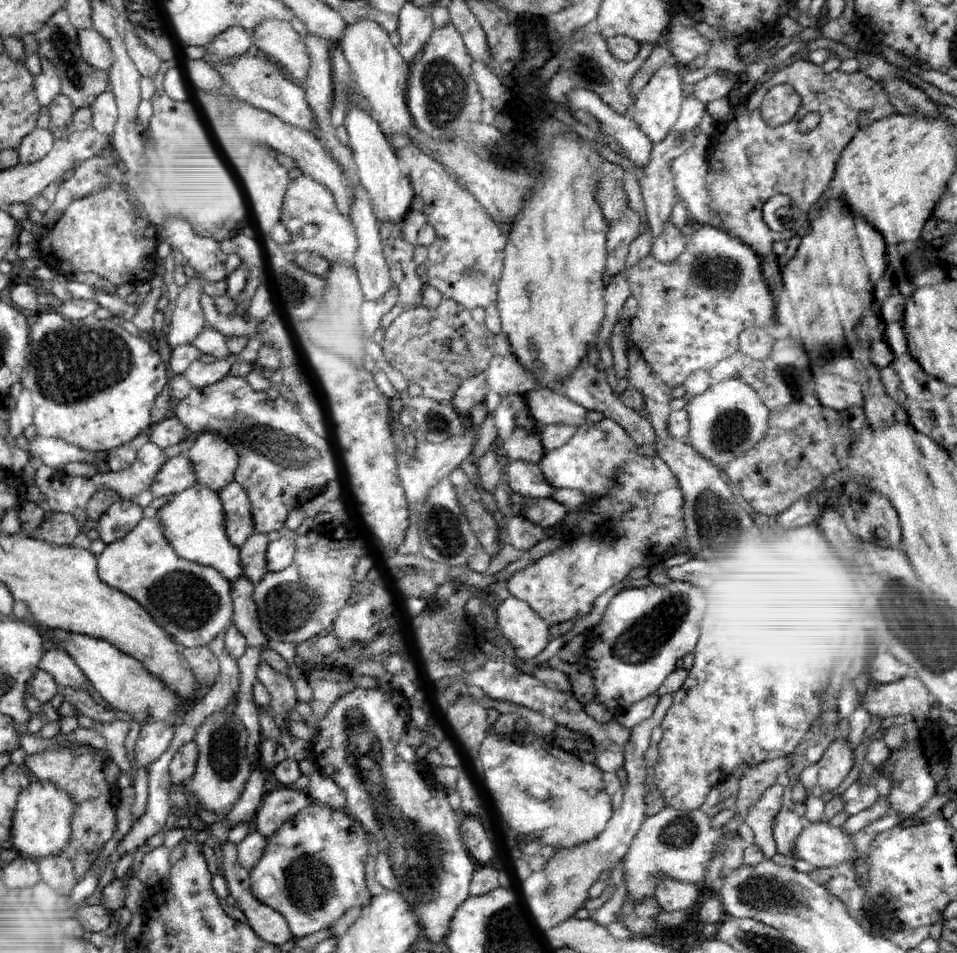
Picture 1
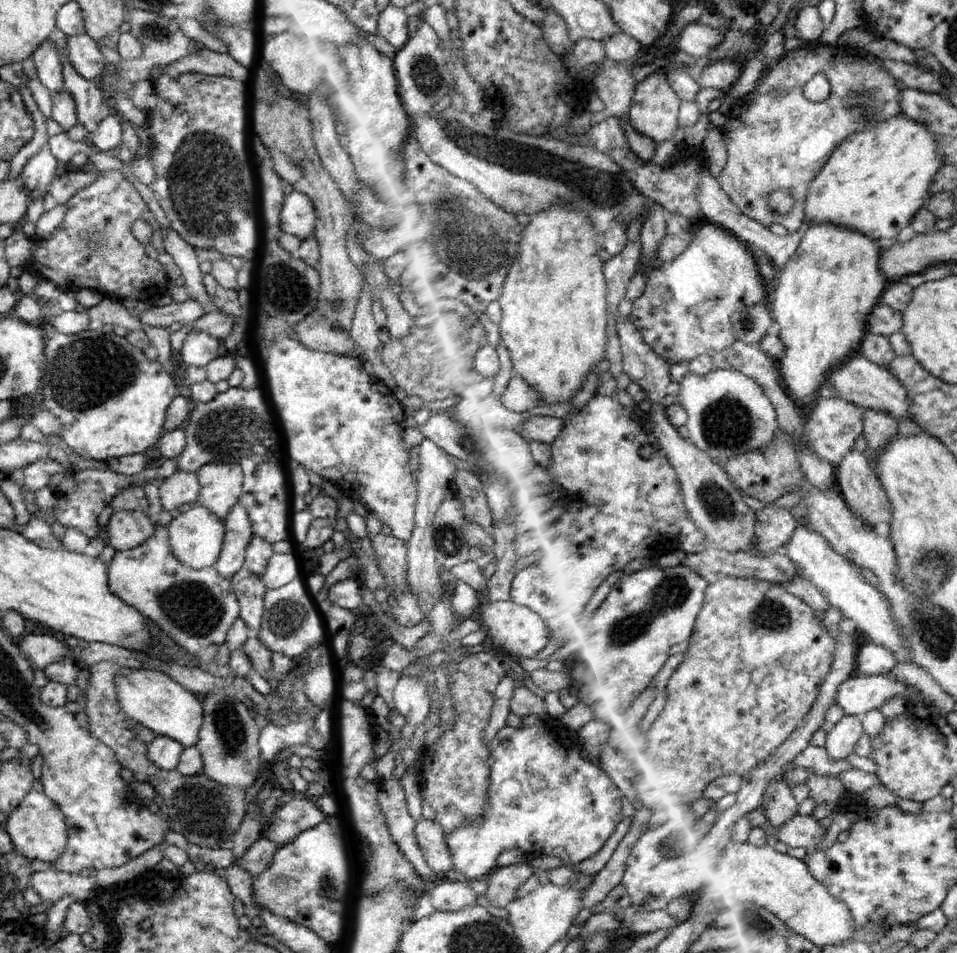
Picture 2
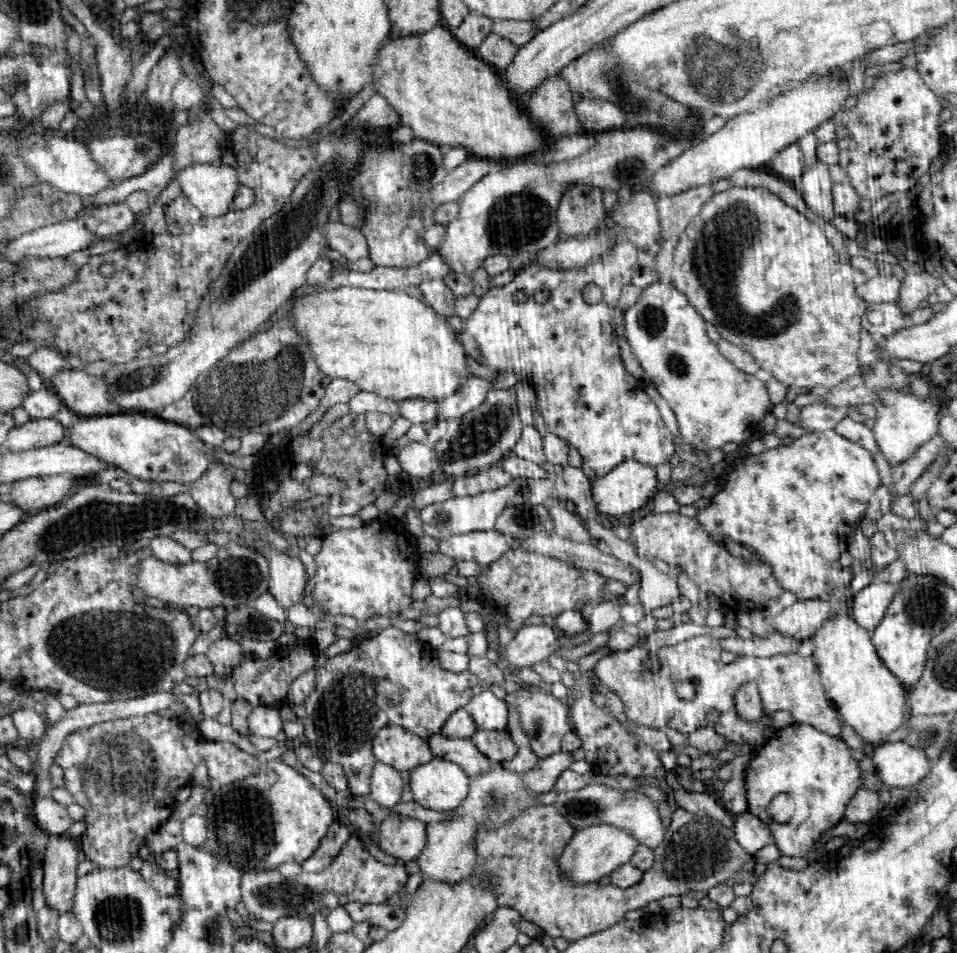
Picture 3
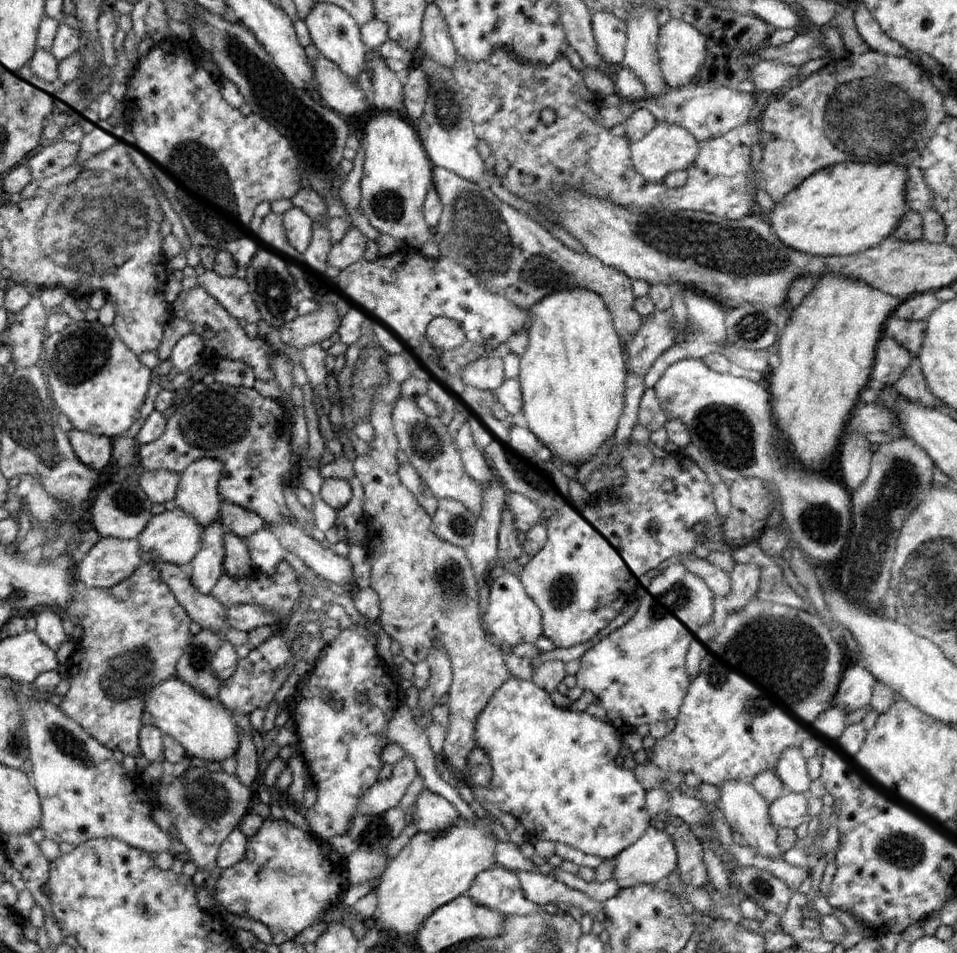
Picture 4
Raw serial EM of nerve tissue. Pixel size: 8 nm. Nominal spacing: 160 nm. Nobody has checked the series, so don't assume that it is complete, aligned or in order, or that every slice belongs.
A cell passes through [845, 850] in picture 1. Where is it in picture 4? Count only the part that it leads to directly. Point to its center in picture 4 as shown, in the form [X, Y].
[788, 812]

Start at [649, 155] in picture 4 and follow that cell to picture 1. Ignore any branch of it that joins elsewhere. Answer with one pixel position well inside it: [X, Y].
[656, 109]

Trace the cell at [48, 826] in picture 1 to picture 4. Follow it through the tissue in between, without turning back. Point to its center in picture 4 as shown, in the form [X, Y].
[15, 809]

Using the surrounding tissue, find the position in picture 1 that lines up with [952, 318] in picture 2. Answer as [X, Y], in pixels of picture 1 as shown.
[955, 327]

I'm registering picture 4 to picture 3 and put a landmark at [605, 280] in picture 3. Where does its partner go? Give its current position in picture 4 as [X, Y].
[700, 540]

